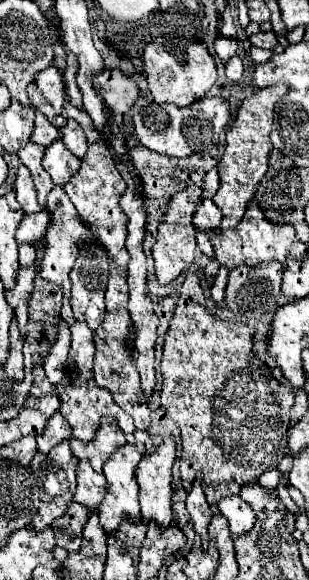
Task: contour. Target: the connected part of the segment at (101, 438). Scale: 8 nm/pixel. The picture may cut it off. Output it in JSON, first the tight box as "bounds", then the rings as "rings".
{"bounds":[69,425,125,471],"rings":[[[105,425],[97,431],[93,441],[89,443],[81,443],[77,439],[69,441],[71,441],[71,451],[77,459],[89,461],[93,469],[101,471],[105,459],[109,459],[109,455],[113,455],[113,451],[119,445],[125,445],[125,433],[121,431],[119,425]]]}

